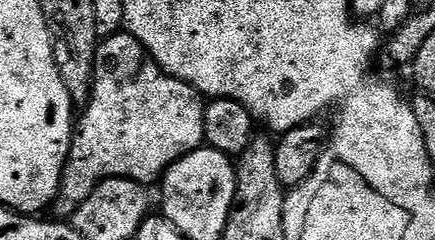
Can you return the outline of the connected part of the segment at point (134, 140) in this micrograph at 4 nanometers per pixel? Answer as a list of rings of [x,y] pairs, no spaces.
[[[127,31],[106,36],[97,45],[93,85],[89,91],[89,103],[84,105],[82,114],[73,130],[73,141],[69,157],[61,175],[61,188],[51,208],[58,217],[72,217],[74,210],[82,204],[103,180],[127,178],[149,186],[160,181],[176,160],[191,154],[205,144],[203,118],[206,101],[192,84],[183,82],[164,72],[149,56],[149,51]]]

